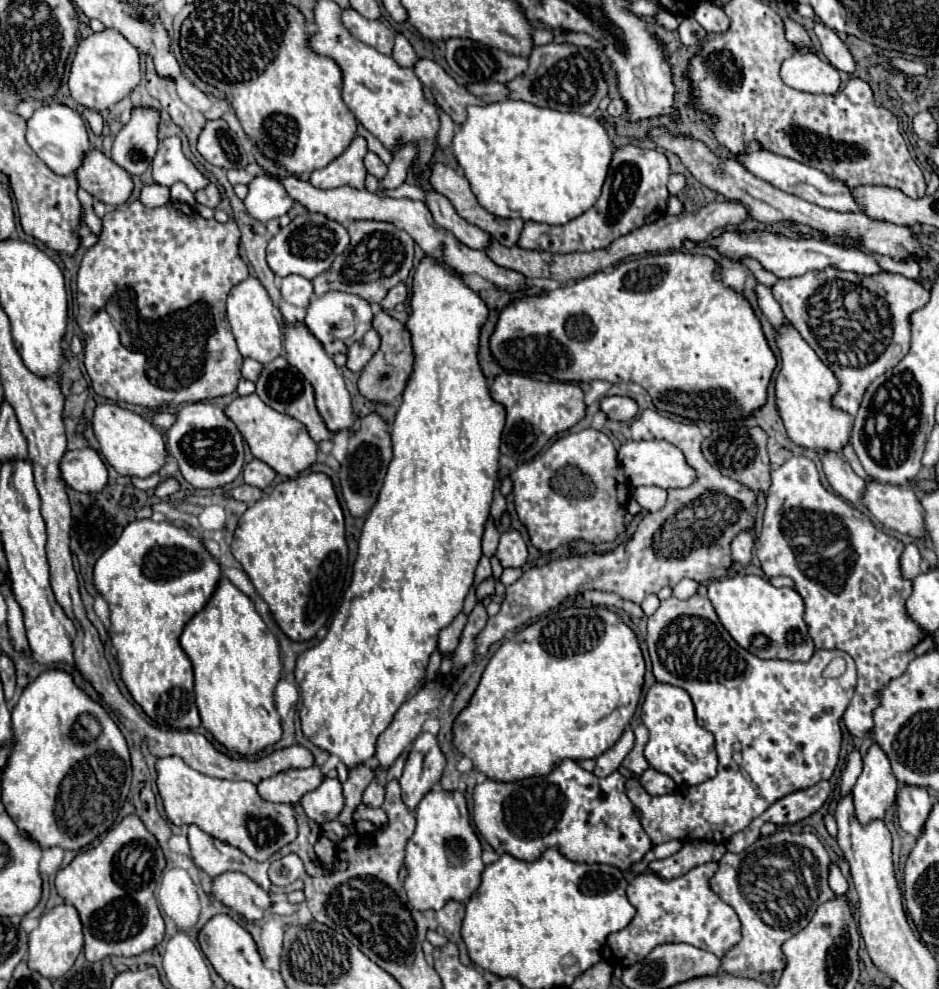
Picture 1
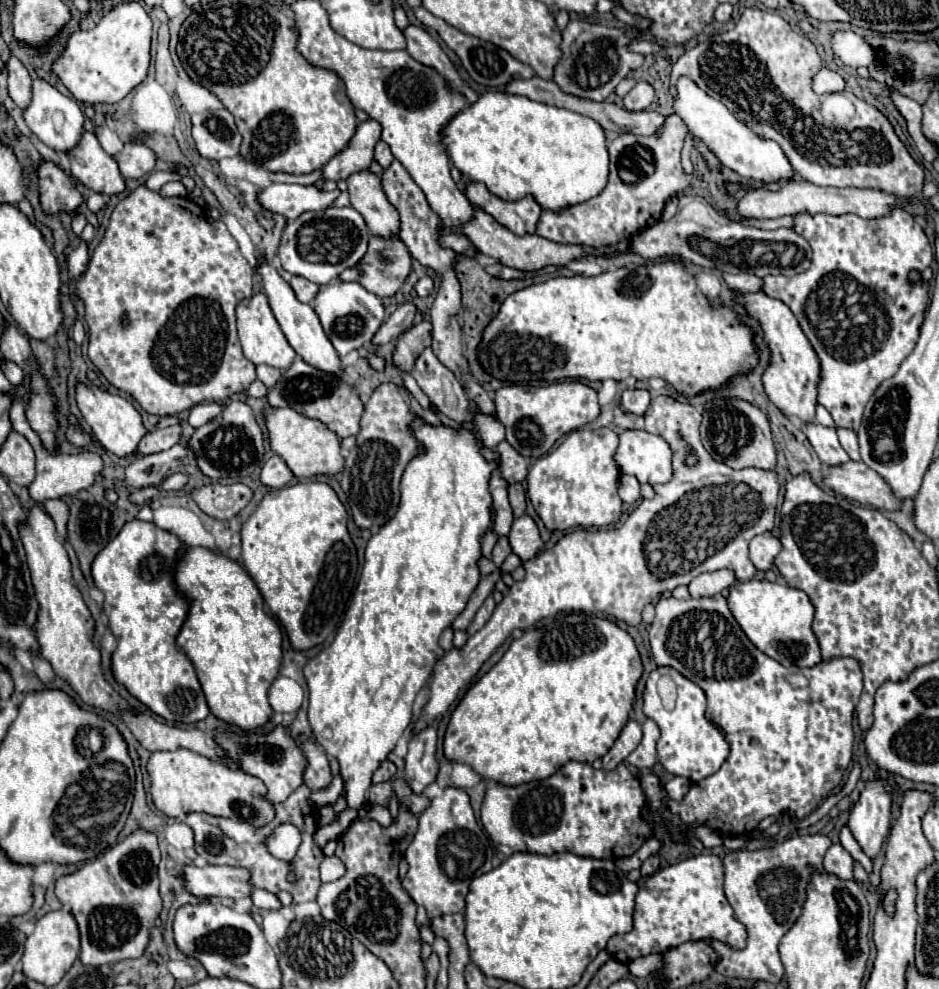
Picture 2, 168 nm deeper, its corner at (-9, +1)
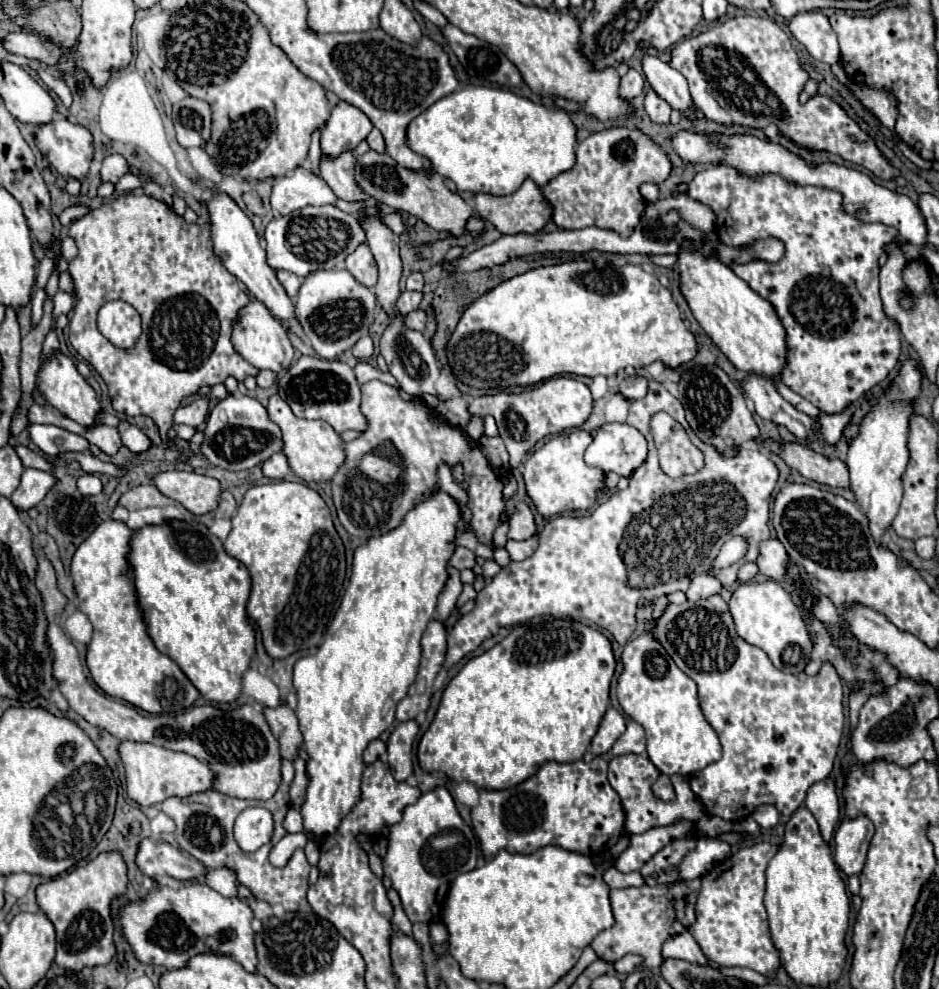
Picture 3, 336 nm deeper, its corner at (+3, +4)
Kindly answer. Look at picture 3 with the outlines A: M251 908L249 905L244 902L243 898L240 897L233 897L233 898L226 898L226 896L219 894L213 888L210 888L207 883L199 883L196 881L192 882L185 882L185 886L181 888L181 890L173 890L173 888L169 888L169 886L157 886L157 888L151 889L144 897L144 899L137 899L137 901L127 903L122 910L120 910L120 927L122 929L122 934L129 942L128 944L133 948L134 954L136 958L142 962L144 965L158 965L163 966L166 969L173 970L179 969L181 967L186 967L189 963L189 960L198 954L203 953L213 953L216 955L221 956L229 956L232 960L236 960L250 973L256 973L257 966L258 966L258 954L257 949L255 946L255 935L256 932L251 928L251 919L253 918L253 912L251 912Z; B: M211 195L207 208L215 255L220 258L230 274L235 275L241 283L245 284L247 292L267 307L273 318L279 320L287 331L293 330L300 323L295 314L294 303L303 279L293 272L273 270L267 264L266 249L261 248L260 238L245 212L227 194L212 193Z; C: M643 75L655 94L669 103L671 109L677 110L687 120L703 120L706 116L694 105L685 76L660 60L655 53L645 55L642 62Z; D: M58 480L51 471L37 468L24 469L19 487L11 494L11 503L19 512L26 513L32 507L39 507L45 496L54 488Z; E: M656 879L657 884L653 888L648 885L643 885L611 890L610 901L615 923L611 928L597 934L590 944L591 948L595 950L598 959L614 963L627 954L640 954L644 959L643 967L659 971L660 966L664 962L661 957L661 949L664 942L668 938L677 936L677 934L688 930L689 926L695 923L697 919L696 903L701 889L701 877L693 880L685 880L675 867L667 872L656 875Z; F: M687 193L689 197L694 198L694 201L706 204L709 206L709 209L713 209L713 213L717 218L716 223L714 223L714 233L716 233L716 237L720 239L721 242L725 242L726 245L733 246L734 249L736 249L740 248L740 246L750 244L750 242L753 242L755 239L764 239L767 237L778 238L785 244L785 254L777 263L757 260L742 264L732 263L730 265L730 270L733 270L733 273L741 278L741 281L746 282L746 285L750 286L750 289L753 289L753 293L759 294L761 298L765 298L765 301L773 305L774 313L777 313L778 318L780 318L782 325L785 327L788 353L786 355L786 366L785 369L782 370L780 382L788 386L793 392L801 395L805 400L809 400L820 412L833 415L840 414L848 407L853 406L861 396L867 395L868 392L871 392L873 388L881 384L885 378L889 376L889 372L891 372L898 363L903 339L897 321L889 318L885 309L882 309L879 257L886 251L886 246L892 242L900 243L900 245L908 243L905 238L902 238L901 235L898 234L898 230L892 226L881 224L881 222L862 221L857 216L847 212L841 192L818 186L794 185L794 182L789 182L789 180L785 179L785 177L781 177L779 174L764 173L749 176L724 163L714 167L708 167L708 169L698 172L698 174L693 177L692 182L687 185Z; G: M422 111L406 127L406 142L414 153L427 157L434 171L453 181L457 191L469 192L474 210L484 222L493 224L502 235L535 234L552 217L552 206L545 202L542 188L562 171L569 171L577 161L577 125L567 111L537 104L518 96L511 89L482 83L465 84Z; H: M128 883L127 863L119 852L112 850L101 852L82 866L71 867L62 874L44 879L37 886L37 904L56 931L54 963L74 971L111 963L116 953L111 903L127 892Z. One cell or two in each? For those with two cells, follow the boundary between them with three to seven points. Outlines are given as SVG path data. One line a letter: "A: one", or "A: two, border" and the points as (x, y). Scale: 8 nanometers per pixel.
A: one
B: two, border (276, 271), (276, 278), (285, 293), (294, 302)
C: one
D: one
E: one
F: one
G: two, border (541, 188), (532, 179), (527, 178), (516, 190), (506, 195), (486, 192), (470, 194)
H: one

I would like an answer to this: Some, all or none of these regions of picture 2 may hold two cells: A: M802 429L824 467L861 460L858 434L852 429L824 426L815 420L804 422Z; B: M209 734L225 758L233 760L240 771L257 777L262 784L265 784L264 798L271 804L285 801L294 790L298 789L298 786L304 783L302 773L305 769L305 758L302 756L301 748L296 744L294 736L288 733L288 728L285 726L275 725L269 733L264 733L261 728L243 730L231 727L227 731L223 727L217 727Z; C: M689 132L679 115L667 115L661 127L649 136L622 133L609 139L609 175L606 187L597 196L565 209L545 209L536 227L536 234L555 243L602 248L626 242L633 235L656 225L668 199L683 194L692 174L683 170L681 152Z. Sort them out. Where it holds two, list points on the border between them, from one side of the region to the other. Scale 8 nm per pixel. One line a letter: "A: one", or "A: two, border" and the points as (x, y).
A: two, border (836, 427), (839, 444), (850, 459)
B: one
C: one

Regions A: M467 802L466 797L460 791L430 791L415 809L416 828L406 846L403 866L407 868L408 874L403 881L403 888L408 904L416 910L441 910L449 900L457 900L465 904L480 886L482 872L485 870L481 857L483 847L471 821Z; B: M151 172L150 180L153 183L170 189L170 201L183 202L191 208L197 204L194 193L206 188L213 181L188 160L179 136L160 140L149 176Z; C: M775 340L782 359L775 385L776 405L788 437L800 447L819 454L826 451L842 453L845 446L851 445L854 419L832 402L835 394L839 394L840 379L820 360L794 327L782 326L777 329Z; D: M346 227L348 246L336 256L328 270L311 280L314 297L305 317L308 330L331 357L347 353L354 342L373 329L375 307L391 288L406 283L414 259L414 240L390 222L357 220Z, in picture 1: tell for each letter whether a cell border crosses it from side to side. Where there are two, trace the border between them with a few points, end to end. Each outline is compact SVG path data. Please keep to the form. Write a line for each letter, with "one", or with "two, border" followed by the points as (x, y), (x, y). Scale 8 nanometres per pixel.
A: one
B: two, border (168, 188), (176, 181), (181, 181), (193, 193)
C: one
D: two, border (314, 296), (321, 295), (330, 290), (339, 290), (355, 293), (375, 306)

